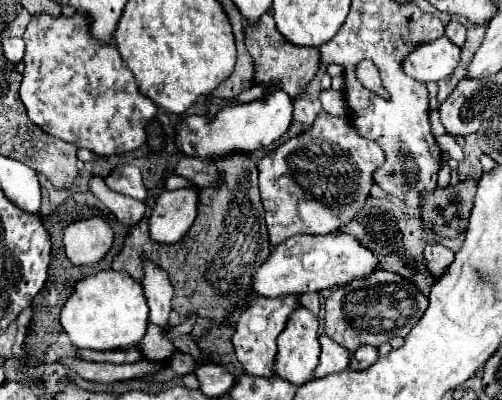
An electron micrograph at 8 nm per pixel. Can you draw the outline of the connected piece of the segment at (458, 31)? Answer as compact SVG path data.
M451 21L447 25L447 37L455 43L455 45L463 45L465 43L465 27L459 21Z

